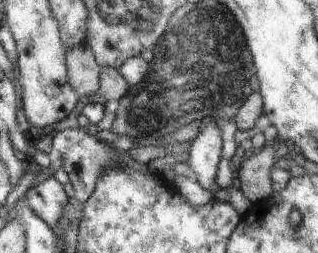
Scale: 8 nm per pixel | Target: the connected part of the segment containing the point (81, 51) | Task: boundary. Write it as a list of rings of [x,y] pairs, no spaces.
[[[86,44],[73,46],[66,52],[67,80],[79,96],[90,96],[98,92],[101,67]]]

